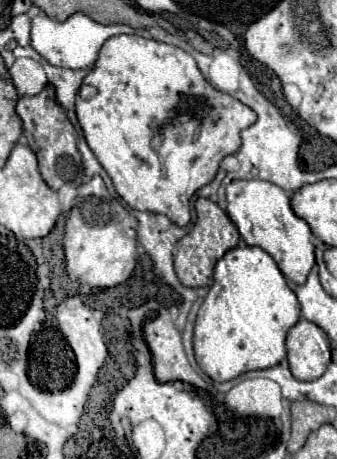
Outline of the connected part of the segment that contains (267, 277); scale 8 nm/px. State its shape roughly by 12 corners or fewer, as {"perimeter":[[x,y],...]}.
{"perimeter":[[260,247],[214,267],[194,327],[212,381],[286,359],[300,303]]}

